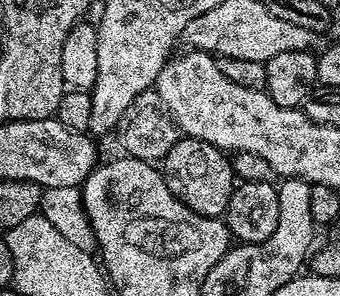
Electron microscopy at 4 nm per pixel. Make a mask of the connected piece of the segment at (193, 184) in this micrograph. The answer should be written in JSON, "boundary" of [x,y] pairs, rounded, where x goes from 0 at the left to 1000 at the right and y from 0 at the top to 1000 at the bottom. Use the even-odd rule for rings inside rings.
{"boundary":[[[535,459],[479,534],[479,581],[491,632],[503,632],[509,655],[562,699],[568,720],[600,733],[650,733],[665,716],[691,635],[685,547],[665,507],[597,483],[597,470]]]}

